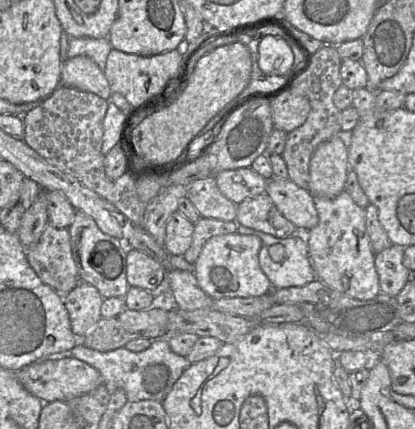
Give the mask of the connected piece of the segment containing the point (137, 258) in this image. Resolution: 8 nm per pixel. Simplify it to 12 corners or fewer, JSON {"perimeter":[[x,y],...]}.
{"perimeter":[[128,249],[130,287],[153,291],[164,266],[147,253]]}

